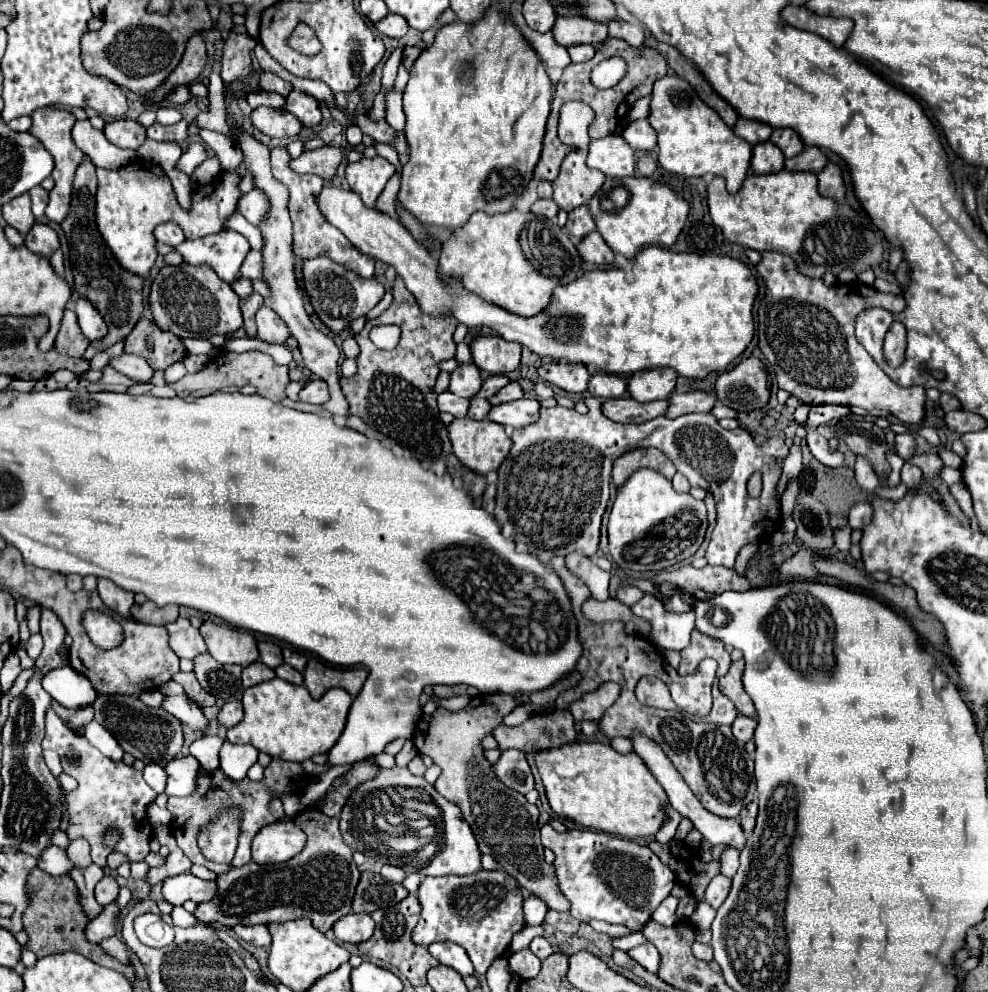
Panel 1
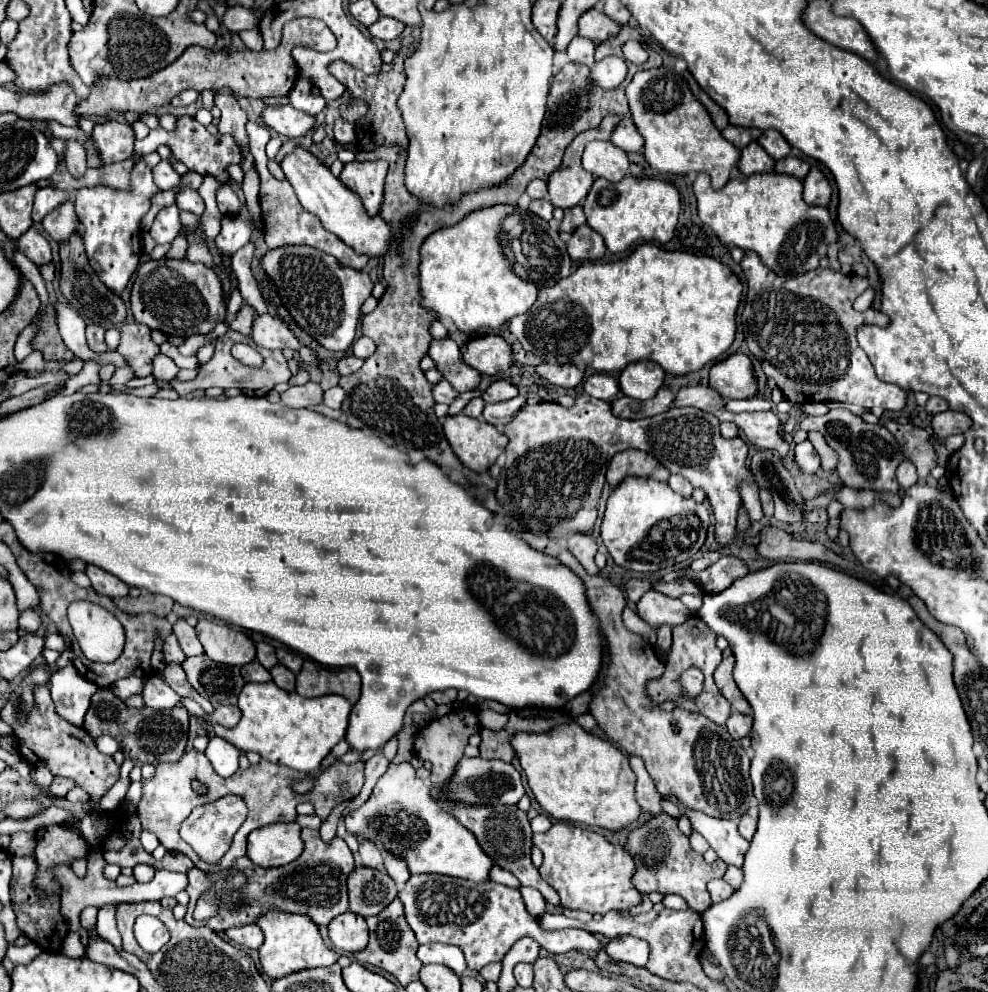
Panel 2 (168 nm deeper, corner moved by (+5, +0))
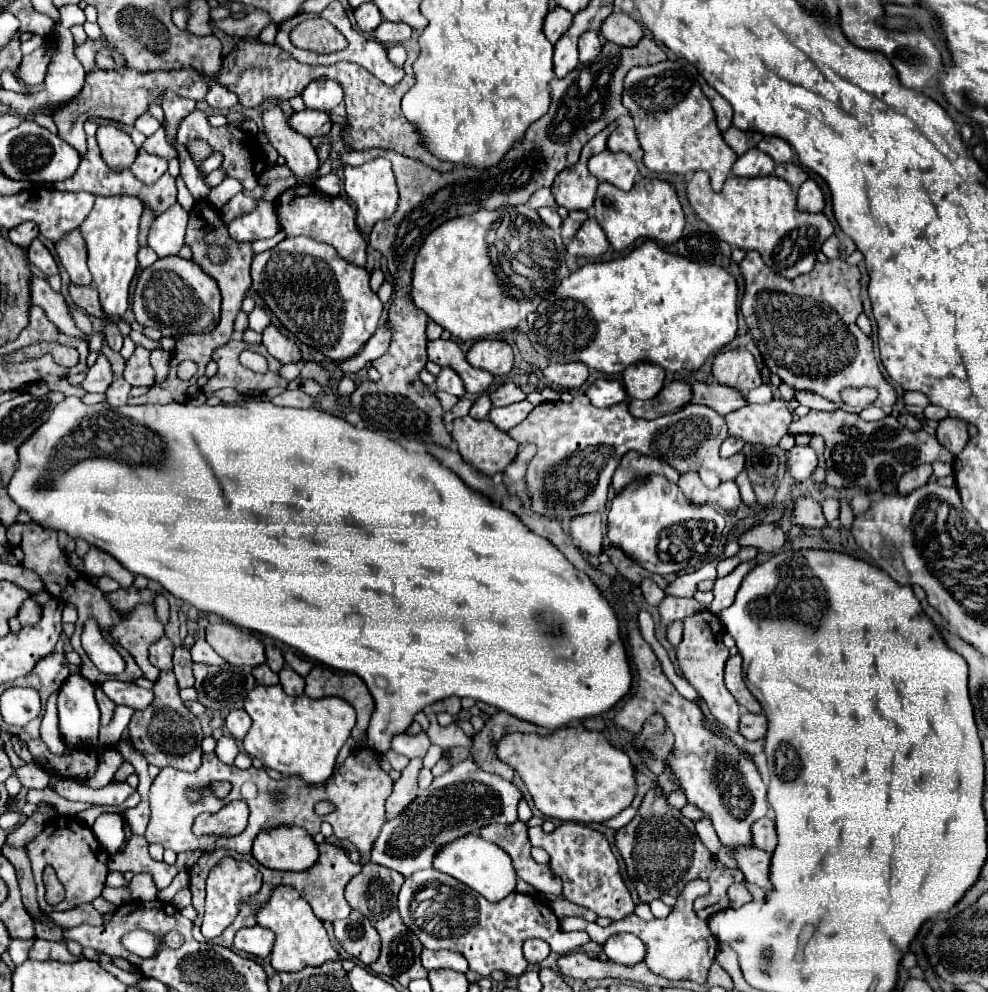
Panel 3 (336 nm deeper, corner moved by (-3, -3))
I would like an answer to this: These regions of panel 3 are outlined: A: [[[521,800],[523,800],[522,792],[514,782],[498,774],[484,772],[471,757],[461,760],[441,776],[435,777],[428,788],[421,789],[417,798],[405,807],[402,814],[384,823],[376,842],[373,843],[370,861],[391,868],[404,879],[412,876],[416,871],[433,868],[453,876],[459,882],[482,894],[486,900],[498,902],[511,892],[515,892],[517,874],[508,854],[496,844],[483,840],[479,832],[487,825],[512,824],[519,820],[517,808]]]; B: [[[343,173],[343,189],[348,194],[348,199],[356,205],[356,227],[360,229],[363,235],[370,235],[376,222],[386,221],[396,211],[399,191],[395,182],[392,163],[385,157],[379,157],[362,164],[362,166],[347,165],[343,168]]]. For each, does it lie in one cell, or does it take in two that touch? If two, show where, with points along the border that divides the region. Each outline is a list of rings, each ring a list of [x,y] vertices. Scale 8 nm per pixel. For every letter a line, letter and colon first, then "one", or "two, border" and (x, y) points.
A: two, border (478, 835), (468, 833), (443, 844), (431, 859), (433, 867)
B: one

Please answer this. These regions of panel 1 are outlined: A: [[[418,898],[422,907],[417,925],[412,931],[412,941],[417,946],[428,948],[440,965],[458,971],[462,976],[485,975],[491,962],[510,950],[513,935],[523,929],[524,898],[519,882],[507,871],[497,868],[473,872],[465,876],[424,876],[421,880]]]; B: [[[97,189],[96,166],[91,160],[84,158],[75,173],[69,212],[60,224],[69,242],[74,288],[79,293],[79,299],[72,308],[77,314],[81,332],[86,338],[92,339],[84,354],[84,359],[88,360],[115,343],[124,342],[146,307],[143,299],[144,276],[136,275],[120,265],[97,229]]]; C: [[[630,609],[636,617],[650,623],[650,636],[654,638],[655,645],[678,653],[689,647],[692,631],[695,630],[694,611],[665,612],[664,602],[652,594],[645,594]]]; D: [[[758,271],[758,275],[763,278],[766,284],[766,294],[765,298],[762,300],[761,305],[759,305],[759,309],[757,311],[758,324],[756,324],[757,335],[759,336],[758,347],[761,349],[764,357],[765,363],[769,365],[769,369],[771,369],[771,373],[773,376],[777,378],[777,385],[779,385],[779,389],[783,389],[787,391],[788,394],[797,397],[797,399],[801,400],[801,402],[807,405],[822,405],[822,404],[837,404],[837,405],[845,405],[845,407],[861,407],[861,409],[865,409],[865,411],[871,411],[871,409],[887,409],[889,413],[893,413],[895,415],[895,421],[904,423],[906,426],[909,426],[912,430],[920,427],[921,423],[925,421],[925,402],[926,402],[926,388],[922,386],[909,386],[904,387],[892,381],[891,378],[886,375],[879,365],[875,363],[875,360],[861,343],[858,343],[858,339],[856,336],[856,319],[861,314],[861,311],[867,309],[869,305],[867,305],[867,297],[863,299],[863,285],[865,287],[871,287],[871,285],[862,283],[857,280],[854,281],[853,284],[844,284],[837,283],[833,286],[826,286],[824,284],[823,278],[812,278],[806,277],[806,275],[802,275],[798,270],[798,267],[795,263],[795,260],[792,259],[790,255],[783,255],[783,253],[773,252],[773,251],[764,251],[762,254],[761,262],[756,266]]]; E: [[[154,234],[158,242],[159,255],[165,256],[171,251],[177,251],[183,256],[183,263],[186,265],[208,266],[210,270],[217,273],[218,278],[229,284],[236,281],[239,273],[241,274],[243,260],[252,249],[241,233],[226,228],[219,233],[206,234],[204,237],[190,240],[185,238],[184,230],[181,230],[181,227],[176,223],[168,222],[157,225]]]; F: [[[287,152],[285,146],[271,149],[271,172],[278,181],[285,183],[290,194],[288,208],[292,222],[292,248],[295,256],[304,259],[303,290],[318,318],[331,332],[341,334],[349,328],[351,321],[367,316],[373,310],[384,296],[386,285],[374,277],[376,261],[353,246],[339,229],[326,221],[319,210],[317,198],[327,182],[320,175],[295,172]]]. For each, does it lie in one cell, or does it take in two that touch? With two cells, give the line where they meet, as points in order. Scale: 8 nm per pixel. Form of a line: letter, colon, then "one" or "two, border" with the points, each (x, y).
A: two, border (427, 947), (433, 942), (438, 941), (456, 942), (471, 960), (474, 973)
B: two, border (79, 294), (83, 294), (96, 307), (107, 325), (107, 332), (102, 337), (92, 339)
C: one
D: one
E: two, border (186, 239), (175, 246), (158, 242)
F: two, border (304, 260), (315, 255), (323, 255), (362, 277), (374, 277)

